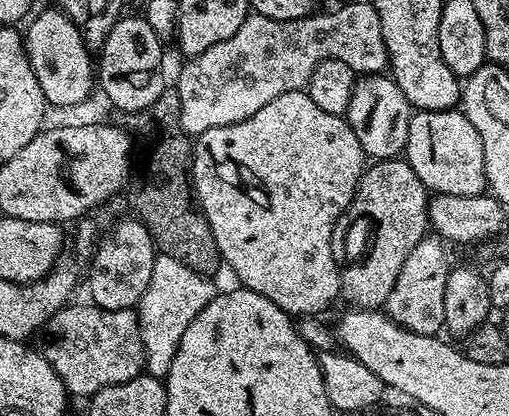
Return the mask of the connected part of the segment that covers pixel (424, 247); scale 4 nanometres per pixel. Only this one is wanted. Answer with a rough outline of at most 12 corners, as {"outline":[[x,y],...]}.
{"outline":[[428,234],[409,250],[387,317],[413,334],[445,322],[448,245]]}

